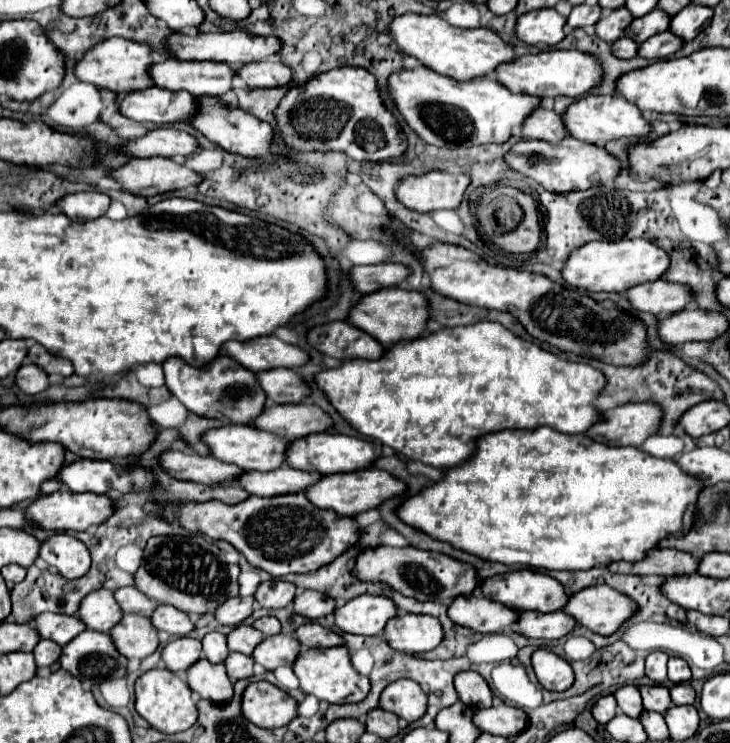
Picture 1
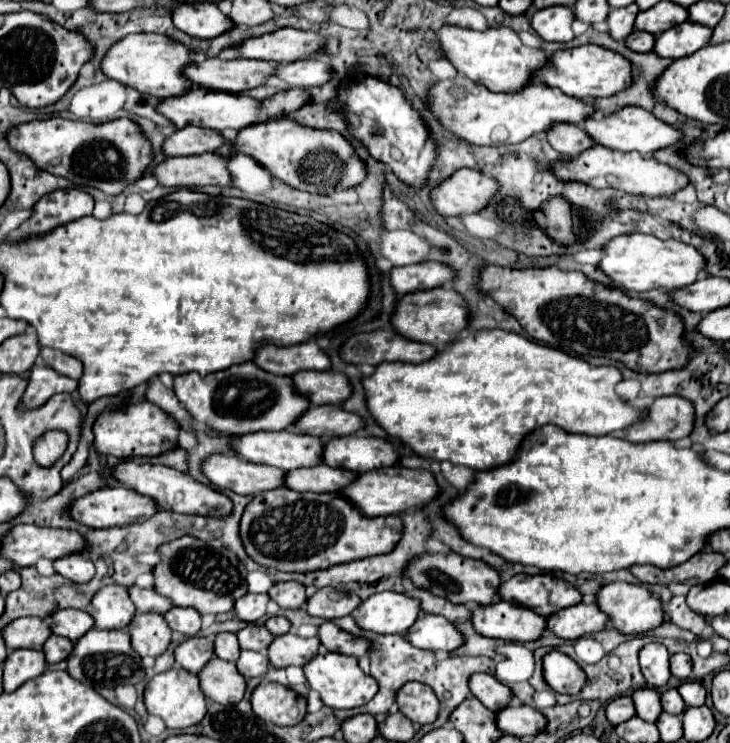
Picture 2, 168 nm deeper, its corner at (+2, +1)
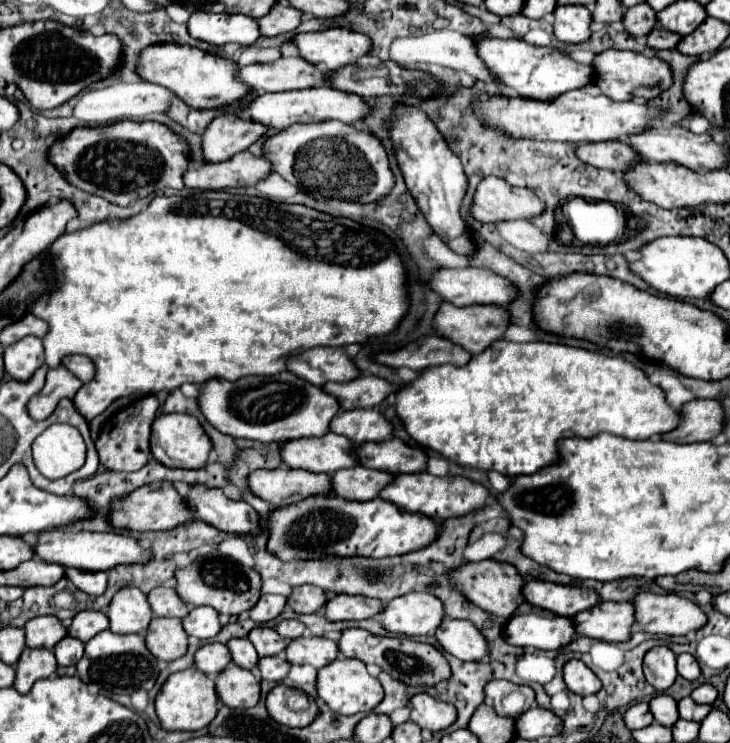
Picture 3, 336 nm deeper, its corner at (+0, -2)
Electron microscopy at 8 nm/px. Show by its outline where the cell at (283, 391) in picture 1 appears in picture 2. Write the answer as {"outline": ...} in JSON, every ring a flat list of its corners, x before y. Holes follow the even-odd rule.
{"outline":[[302,370,290,376,300,396,306,396,310,404,338,404,350,396,348,378,332,370]]}

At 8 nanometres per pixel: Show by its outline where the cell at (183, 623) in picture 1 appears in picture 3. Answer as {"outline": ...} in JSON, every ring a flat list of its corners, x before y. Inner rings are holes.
{"outline":[[194,607,188,617,182,619,184,631,198,639,212,639,220,633,222,625,218,619,218,611,210,607]]}

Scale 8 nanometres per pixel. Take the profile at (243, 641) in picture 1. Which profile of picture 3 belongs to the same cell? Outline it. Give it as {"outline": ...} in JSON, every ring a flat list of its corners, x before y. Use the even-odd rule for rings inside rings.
{"outline":[[256,627,256,629,252,629,248,639,252,641,252,645,256,647,260,657,280,655,286,649,286,645,288,645,288,639,280,637,276,633,276,629,270,629,270,627]]}

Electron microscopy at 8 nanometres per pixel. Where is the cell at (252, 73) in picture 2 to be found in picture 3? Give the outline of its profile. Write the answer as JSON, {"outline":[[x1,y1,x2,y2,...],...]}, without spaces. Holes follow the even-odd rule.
{"outline":[[282,57,274,63,256,63,242,67,238,73,240,81,244,81,256,93,310,89,328,83,328,75,328,71,320,71,316,65,302,57]]}

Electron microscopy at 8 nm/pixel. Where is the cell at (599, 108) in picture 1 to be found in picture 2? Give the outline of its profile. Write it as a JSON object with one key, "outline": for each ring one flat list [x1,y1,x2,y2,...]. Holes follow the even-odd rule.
{"outline":[[636,106,616,110,616,112,600,118,600,120,596,120,596,118,584,120,582,126,596,144,602,144,606,148,620,150,620,152,640,152,640,154,646,154,646,156,650,156,658,148,666,148,666,146,676,144,682,136,674,126,658,120,652,112,648,112,644,108,636,108]]}

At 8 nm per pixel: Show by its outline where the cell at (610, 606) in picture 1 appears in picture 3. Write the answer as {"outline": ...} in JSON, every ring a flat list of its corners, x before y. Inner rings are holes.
{"outline":[[640,593,634,599,636,627,652,635,688,635,708,623,704,611,676,593]]}

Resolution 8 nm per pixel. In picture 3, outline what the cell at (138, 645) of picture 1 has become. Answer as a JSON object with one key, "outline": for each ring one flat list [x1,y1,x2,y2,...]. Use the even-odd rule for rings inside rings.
{"outline":[[154,617,148,627,146,637,148,651,162,661,174,661,182,657,188,649,188,635,180,619,162,619]]}

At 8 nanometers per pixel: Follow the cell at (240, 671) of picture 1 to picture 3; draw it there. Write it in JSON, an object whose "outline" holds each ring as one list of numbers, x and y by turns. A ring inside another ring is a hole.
{"outline":[[278,655,278,657,262,657,258,661,258,671,260,671,262,679,282,683,288,677,290,663,282,655]]}

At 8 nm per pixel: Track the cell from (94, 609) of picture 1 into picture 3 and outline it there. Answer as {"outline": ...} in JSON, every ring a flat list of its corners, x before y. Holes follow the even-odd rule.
{"outline":[[136,587,120,589,108,609,110,629,114,633,146,633,146,625,154,619,152,607,142,591]]}

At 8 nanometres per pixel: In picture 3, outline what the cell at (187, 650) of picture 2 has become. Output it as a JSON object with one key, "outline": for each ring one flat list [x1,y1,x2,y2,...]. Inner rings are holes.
{"outline":[[206,643,196,651,196,667,206,675,218,675,230,663,230,649,222,643]]}

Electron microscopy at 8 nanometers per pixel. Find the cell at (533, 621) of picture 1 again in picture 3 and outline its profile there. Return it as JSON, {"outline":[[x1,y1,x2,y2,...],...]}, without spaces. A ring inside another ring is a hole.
{"outline":[[602,601,598,607,592,607,588,611,582,611,574,617,578,635,594,637,600,641,620,643,628,641,632,637,636,611,634,605,624,601]]}

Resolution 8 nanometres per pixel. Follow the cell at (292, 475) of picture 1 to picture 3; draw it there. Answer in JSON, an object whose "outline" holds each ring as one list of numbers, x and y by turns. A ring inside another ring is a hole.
{"outline":[[360,465,352,469,336,471,332,475,334,495,344,497,348,501,372,501,392,481,394,481,394,475,386,471,360,467]]}

